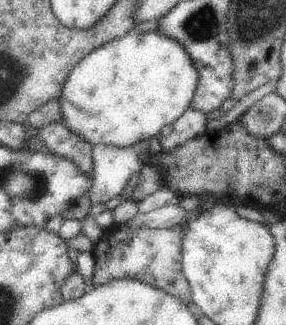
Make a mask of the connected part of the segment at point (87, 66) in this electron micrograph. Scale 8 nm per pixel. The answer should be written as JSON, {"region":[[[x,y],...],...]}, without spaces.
{"region":[[[139,28],[133,30],[128,36],[116,39],[109,45],[103,46],[96,52],[93,52],[84,62],[76,67],[65,86],[64,116],[68,127],[80,135],[85,141],[89,141],[94,146],[100,143],[113,144],[119,147],[131,147],[139,145],[141,142],[151,142],[155,136],[160,136],[161,130],[169,124],[175,124],[189,108],[192,108],[193,100],[196,98],[198,87],[200,86],[201,74],[197,69],[196,63],[193,61],[192,55],[187,51],[187,48],[173,36],[165,35],[161,29],[151,30],[151,32],[141,32]]]}

